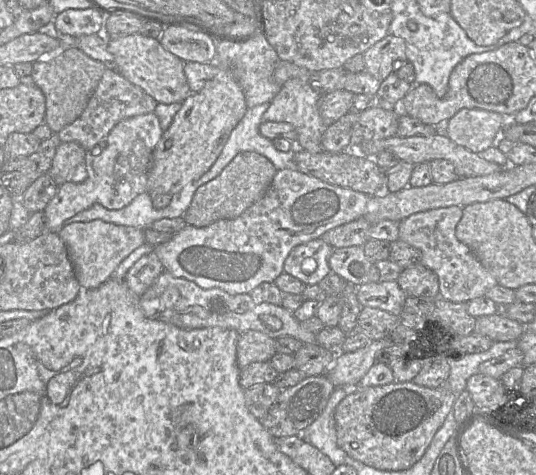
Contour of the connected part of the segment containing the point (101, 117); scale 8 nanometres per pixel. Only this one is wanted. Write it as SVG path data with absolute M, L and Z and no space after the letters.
M106 69L83 113L58 132L61 142L76 142L86 151L105 140L110 131L122 120L155 111L158 102L144 90L135 86L117 70Z

